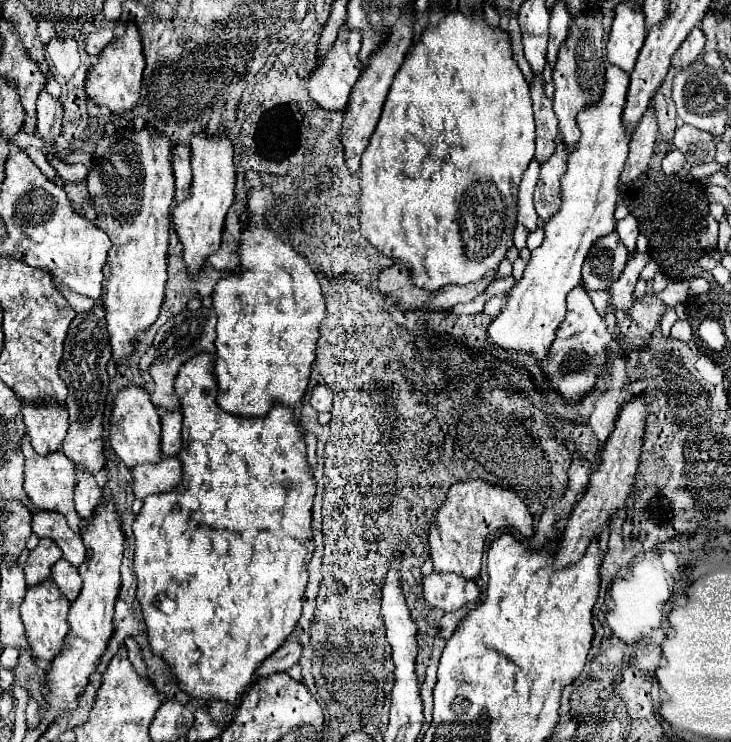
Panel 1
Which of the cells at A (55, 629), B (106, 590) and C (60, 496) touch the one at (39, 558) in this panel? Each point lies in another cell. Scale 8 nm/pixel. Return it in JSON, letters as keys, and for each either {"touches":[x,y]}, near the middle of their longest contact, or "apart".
{"A":{"touches":[39,582]},"B":"apart","C":"apart"}

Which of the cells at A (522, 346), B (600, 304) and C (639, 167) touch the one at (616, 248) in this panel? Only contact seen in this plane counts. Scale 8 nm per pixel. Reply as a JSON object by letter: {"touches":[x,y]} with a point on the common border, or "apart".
{"A":{"touches":[589,251]},"B":{"touches":[597,290]},"C":"apart"}

